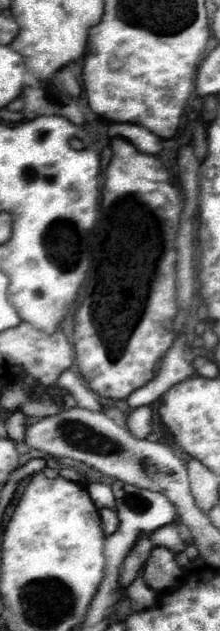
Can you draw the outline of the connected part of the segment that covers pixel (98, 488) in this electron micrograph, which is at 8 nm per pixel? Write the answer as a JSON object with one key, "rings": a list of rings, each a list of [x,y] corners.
{"rings":[[[91,483],[91,485],[87,485],[87,491],[89,491],[93,503],[97,505],[97,509],[103,509],[103,507],[115,509],[115,497],[113,497],[113,491],[111,491],[109,485],[105,485],[105,483]]]}

